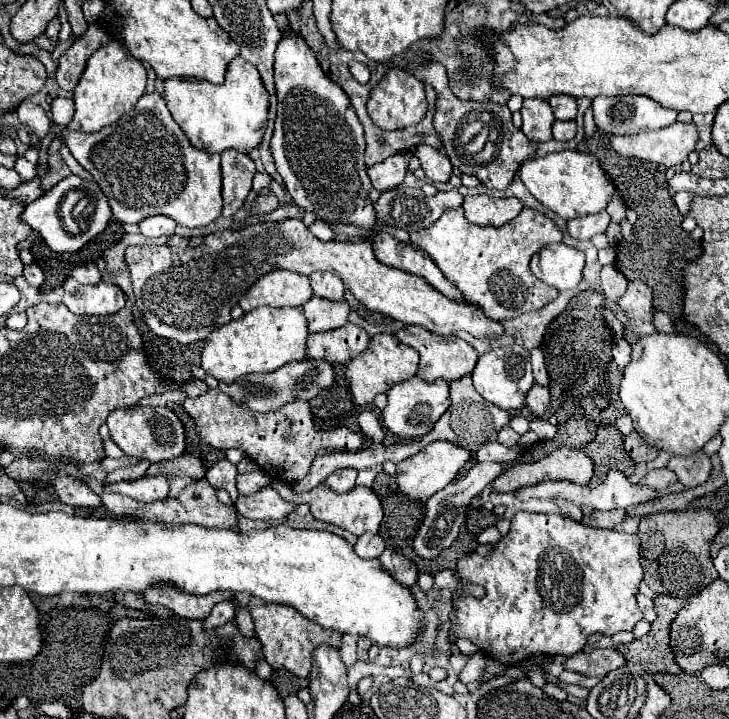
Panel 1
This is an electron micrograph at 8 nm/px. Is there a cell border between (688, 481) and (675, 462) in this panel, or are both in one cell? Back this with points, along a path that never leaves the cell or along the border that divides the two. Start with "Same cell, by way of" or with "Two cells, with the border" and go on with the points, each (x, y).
Same cell, by way of (680, 471)

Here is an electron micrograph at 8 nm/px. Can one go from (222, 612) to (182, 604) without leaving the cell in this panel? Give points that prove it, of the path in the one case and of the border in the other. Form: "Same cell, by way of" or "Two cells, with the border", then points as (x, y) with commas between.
Two cells, with the border (203, 620), (205, 620), (211, 614), (213, 607), (215, 607), (217, 603), (222, 603), (223, 601), (228, 600), (234, 601)

